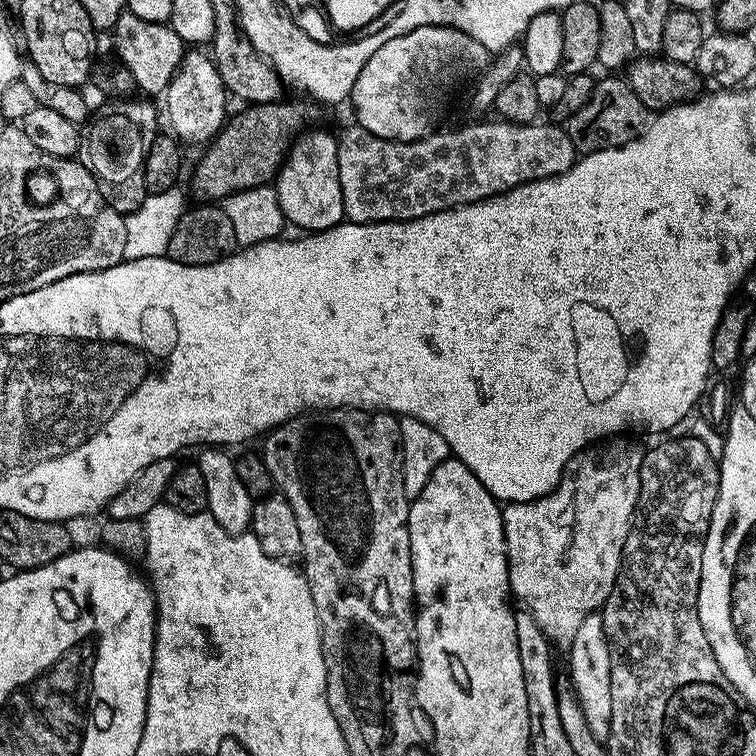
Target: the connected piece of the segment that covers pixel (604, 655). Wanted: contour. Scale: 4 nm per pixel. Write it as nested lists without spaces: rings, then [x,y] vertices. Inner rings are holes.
[[[590,614],[574,633],[574,642],[566,650],[568,656],[568,670],[572,691],[581,704],[583,717],[590,726],[590,731],[597,739],[607,741],[612,725],[612,699],[610,686],[612,685],[612,666],[614,657],[608,645],[608,636],[604,633],[604,617],[600,614]]]

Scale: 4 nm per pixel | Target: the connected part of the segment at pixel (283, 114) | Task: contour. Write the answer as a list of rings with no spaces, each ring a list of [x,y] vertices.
[[[284,98],[277,103],[249,103],[241,107],[242,110],[236,117],[233,115],[230,122],[225,123],[203,149],[204,157],[197,162],[196,169],[192,172],[192,192],[197,196],[197,201],[222,202],[235,192],[268,186],[275,181],[292,141],[307,125],[304,123],[320,116],[319,107],[313,106],[307,99],[296,99],[300,100]]]

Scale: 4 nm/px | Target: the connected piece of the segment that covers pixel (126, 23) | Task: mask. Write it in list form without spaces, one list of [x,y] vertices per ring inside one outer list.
[[[126,11],[118,18],[118,22],[110,29],[112,36],[112,44],[116,47],[116,56],[121,60],[123,69],[131,76],[131,83],[137,88],[140,87],[145,97],[156,98],[152,96],[164,94],[171,84],[171,80],[175,76],[175,72],[179,69],[183,56],[186,51],[186,45],[182,38],[178,38],[178,34],[174,34],[172,25],[169,23],[159,24],[158,22],[146,22],[146,18],[138,18],[138,14]]]

